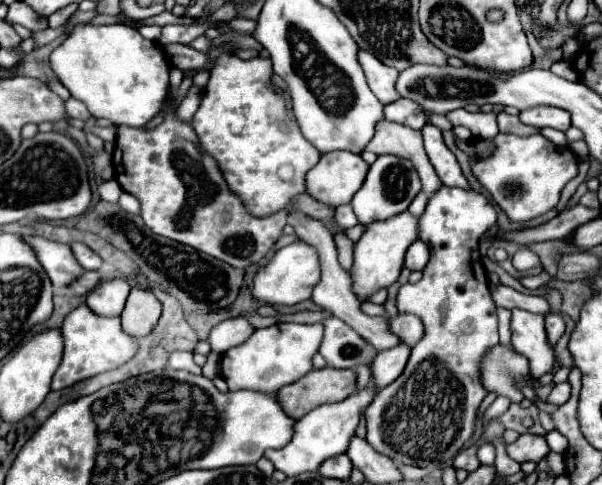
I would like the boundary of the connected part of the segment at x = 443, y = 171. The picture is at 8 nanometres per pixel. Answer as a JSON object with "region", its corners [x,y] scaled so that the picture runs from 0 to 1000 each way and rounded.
{"region":[[[706,258],[699,266],[699,274],[703,274],[703,287],[706,287],[706,311],[713,320],[713,332],[723,344],[736,381],[762,386],[762,390],[782,390],[779,373],[766,357],[766,344],[762,344],[756,320],[736,295],[733,270],[723,258]]]}

